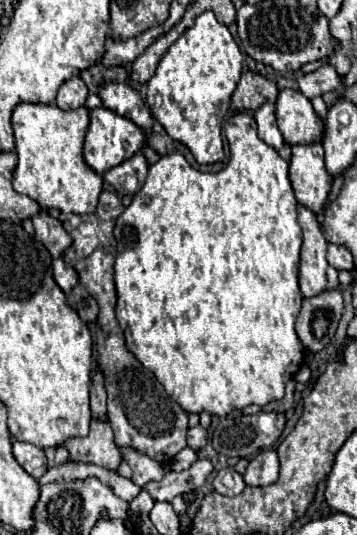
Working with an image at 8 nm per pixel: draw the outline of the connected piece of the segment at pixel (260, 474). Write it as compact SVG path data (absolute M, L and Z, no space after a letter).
M261 450L255 458L249 460L249 466L243 474L247 486L269 486L279 474L279 458L275 450Z

